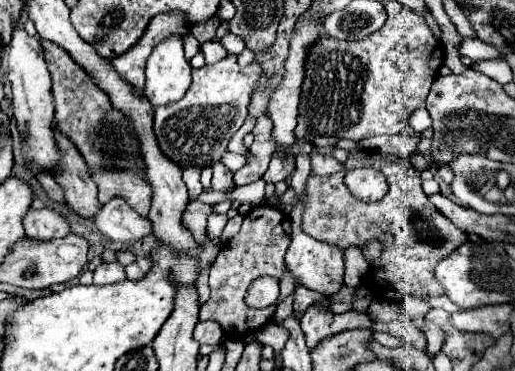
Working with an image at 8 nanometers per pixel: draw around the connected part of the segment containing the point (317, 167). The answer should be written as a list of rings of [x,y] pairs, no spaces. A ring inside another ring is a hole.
[[[312,152],[310,154],[310,160],[312,160],[312,172],[314,174],[320,174],[320,176],[330,176],[330,174],[336,174],[336,172],[344,170],[344,164],[342,162],[336,162],[330,154]]]

